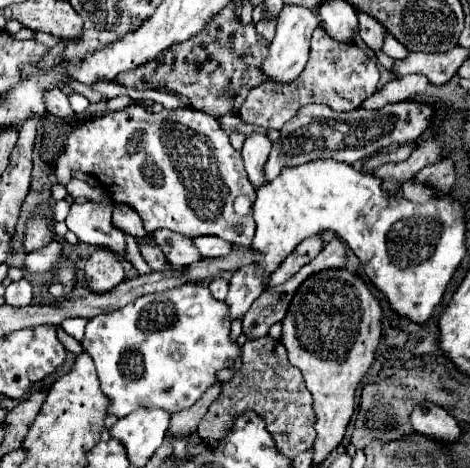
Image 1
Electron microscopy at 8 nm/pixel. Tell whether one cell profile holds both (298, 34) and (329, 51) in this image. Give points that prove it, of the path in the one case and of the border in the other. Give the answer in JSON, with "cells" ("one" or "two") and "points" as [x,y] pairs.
{"cells":"two","points":[[267,81],[273,84],[296,81],[296,78],[300,76],[306,67],[306,62],[309,58],[309,43],[311,42],[313,31],[320,25]]}

